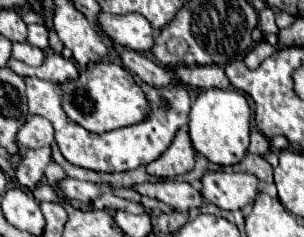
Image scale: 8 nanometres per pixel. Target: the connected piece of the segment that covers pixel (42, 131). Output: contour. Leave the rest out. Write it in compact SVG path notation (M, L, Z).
M29 116L27 124L19 130L17 142L21 148L41 148L53 144L53 126L43 116Z

